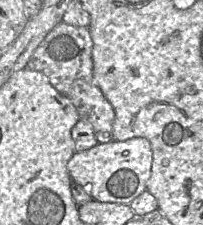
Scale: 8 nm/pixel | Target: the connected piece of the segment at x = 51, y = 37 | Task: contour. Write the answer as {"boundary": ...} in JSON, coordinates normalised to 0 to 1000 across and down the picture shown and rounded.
{"boundary":[[[286,102],[172,222],[133,302],[217,329],[251,378],[355,453],[399,533],[453,560],[488,636],[557,622],[567,502],[458,351],[453,173],[433,120]]]}

